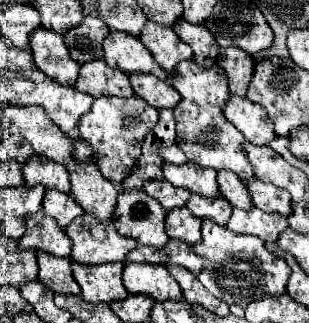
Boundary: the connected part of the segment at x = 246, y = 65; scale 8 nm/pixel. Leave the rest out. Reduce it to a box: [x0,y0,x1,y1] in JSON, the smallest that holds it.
[217,48,253,96]

